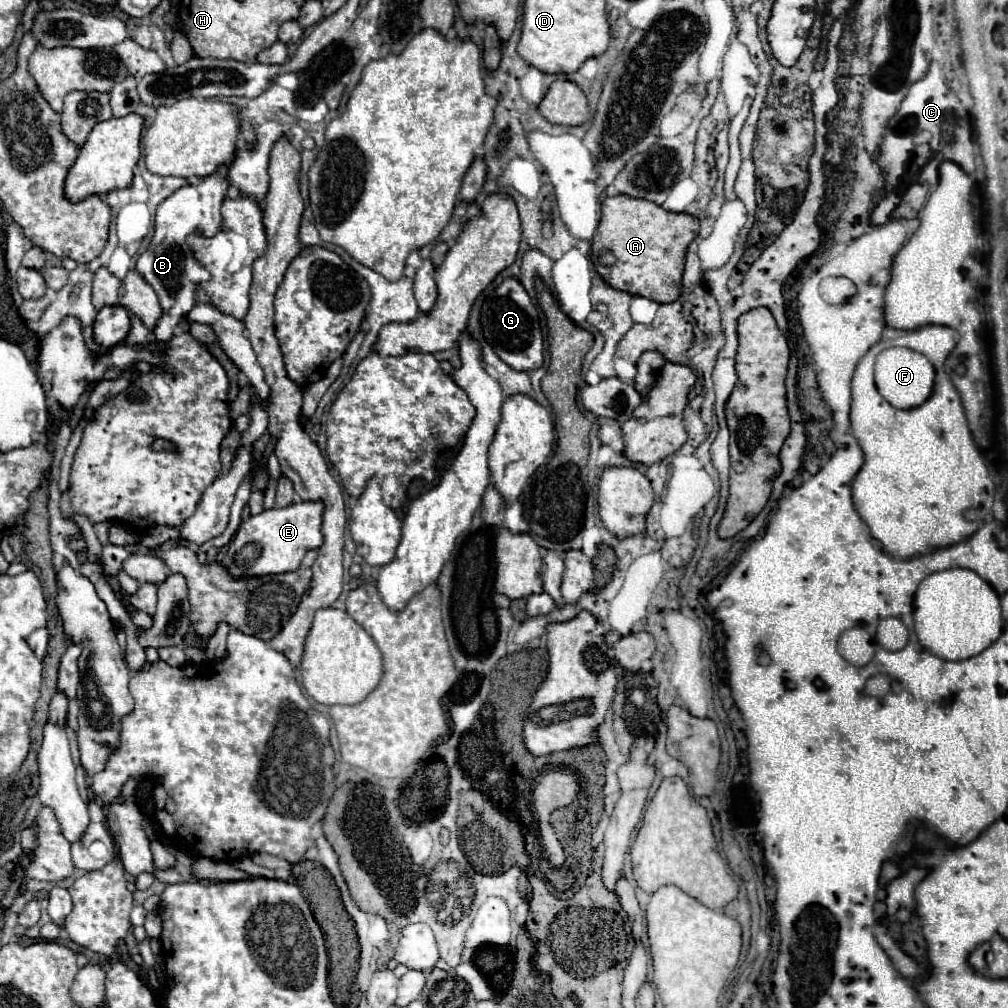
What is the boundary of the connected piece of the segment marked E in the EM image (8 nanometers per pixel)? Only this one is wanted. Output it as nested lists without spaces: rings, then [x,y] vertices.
[[[298,502],[286,508],[270,508],[256,516],[250,516],[240,524],[238,532],[228,544],[222,566],[232,578],[254,578],[296,570],[308,550],[320,548],[322,512],[322,502]]]

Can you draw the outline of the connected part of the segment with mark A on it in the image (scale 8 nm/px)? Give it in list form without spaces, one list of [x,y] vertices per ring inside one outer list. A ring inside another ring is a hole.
[[[612,196],[602,202],[602,218],[592,236],[590,258],[594,270],[616,290],[650,298],[654,302],[674,302],[680,290],[680,278],[684,272],[684,256],[690,242],[696,238],[698,220],[690,214],[666,212],[662,206],[632,198]],[[602,250],[610,250],[616,258],[612,266],[600,262]]]

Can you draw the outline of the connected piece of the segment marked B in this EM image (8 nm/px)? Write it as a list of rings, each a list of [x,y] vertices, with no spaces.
[[[214,172],[206,178],[200,178],[196,186],[188,184],[176,190],[156,210],[152,242],[136,262],[136,272],[154,288],[164,308],[164,316],[160,318],[154,330],[154,340],[166,342],[172,338],[174,326],[180,322],[182,316],[186,316],[194,308],[194,292],[198,290],[198,284],[210,278],[210,274],[196,262],[196,258],[188,250],[186,236],[188,234],[212,236],[216,234],[216,230],[220,230],[220,206],[228,188],[230,188],[228,174]]]

